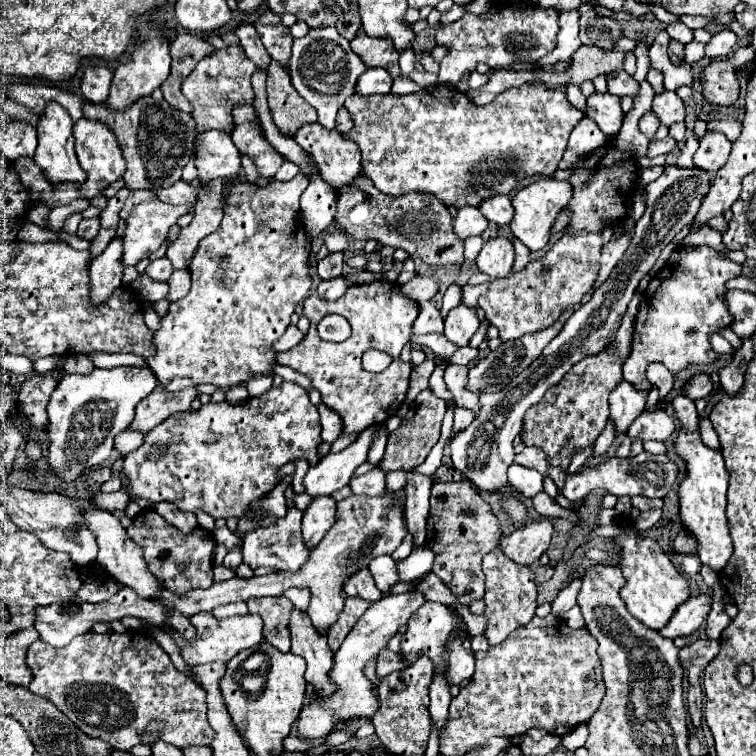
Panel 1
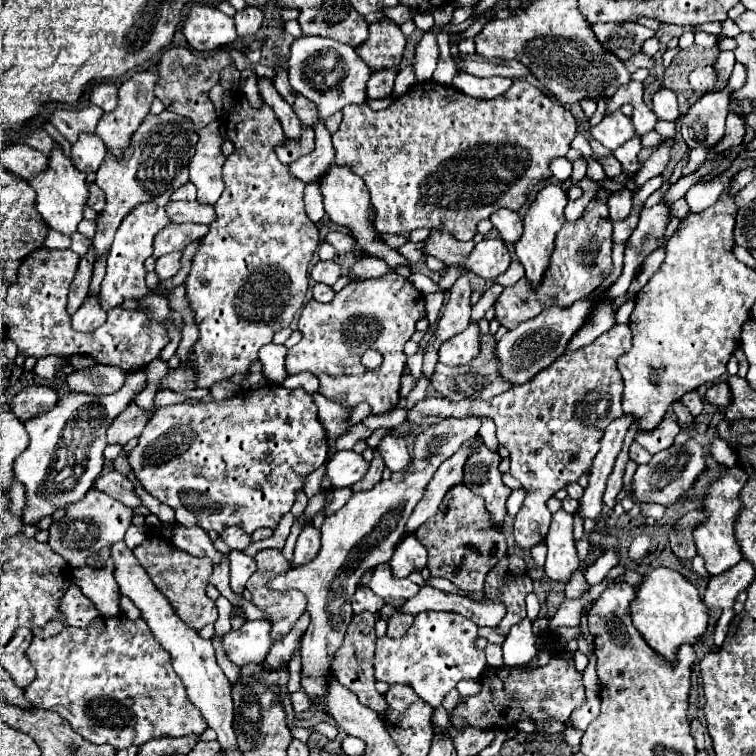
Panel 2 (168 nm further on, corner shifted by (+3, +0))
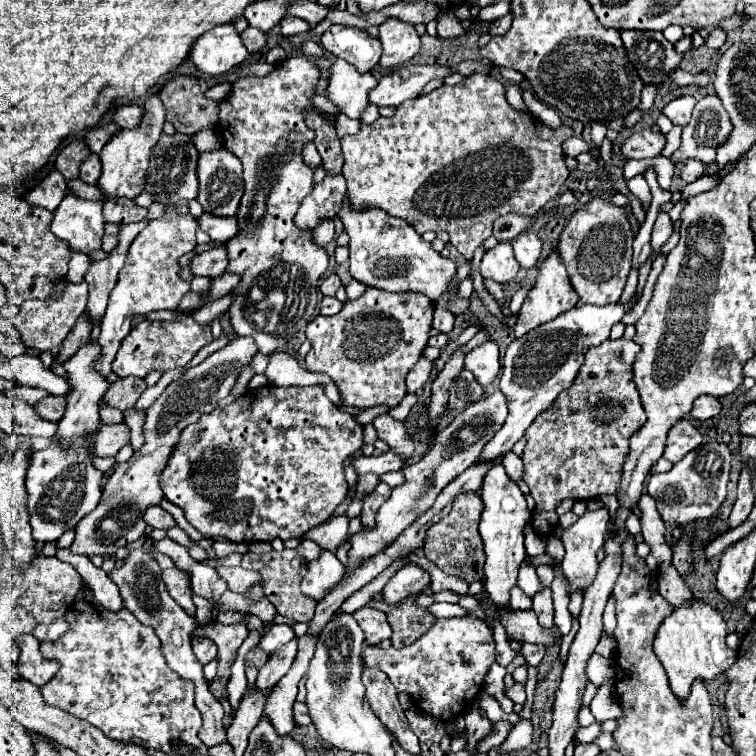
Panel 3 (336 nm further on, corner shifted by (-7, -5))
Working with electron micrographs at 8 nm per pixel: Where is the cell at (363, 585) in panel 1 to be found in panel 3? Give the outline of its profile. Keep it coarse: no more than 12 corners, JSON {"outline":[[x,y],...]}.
{"outline":[[362,607],[354,613],[368,645],[390,639],[384,611]]}

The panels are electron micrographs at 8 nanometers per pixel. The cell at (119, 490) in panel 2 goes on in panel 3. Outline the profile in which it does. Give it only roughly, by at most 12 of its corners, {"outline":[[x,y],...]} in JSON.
{"outline":[[158,505],[144,511],[144,521],[154,529],[170,529],[174,517]]}

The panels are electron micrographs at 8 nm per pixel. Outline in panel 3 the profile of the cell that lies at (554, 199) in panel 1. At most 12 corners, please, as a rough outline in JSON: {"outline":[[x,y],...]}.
{"outline":[[558,249],[542,261],[515,337],[578,301]]}

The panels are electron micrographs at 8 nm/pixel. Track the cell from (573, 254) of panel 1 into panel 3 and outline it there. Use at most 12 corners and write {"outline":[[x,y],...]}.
{"outline":[[594,199],[560,235],[578,307],[620,299],[634,233]]}

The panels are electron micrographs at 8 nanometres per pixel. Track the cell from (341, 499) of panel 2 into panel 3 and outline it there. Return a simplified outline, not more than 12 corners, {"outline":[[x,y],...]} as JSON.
{"outline":[[344,515],[308,529],[304,539],[334,553],[348,535]]}

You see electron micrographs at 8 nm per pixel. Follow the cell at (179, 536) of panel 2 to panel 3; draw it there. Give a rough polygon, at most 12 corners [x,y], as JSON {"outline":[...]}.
{"outline":[[216,565],[230,591],[244,593],[260,583],[260,573]]}

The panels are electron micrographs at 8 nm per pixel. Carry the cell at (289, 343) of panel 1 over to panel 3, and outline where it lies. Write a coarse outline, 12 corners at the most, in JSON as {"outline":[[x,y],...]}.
{"outline":[[284,351],[270,355],[266,379],[272,385],[294,387],[318,383],[328,399],[342,403],[328,375],[306,371]]}

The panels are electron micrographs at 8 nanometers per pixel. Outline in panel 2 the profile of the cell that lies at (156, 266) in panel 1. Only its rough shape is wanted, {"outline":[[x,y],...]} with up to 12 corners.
{"outline":[[182,252],[158,258],[156,272],[162,280],[178,274]]}

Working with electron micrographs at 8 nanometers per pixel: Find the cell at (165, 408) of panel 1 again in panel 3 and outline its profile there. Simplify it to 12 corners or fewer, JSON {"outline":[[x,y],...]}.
{"outline":[[126,423],[102,425],[96,455],[114,457],[130,443]]}

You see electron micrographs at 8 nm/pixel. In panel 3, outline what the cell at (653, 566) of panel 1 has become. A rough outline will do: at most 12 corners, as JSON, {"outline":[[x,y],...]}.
{"outline":[[702,599],[676,607],[654,653],[684,701],[736,663],[726,621]]}

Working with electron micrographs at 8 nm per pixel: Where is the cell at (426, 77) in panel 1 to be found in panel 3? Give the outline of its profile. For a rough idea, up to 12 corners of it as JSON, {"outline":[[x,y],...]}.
{"outline":[[380,25],[382,69],[408,63],[420,51],[414,25]]}

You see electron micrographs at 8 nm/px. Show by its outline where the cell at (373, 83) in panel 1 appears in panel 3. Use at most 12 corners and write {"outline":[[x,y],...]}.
{"outline":[[404,65],[368,93],[382,107],[414,99],[452,73],[446,65]]}

